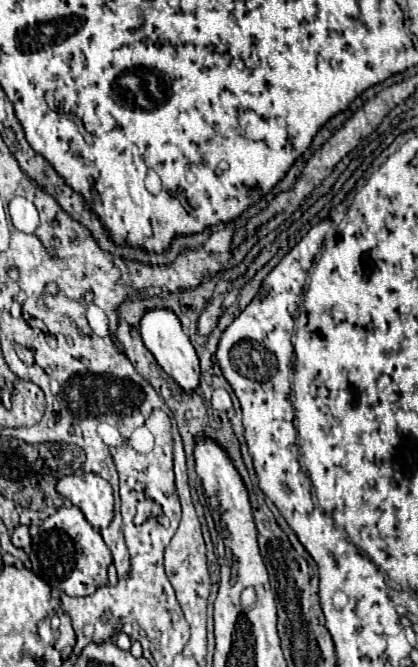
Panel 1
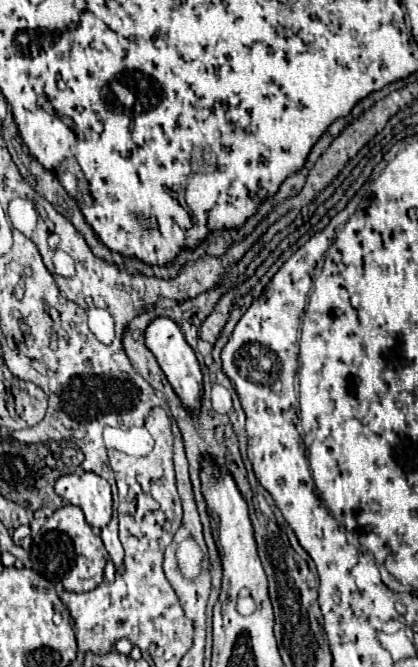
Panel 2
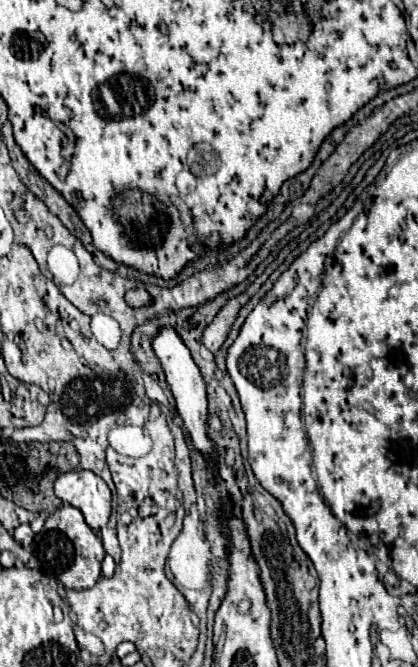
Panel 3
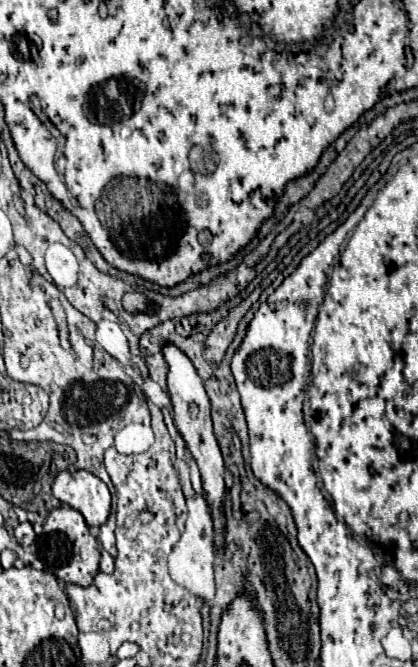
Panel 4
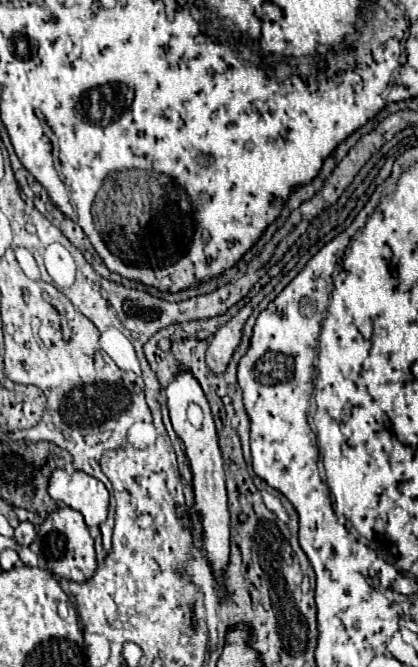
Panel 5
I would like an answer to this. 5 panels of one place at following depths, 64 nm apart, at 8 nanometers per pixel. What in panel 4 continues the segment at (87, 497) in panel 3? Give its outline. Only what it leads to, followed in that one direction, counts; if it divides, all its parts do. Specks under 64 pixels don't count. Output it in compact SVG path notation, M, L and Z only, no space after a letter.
M60 472L52 484L52 494L70 508L82 512L90 528L98 528L108 520L110 514L110 492L108 486L92 472Z

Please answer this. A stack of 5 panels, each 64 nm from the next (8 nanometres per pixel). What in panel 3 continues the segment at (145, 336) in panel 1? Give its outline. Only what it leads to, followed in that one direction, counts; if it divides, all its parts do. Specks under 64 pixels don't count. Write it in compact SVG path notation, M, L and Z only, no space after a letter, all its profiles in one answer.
M164 326L158 330L158 334L152 338L152 350L158 356L164 374L166 374L166 382L176 398L176 408L178 408L178 416L182 420L184 430L190 434L192 446L196 450L200 450L202 454L210 454L214 450L208 434L206 434L206 418L208 418L208 400L206 400L206 384L204 378L196 366L196 362L192 360L190 350L186 348L186 344L182 342L182 338L176 334L176 330L172 326Z

